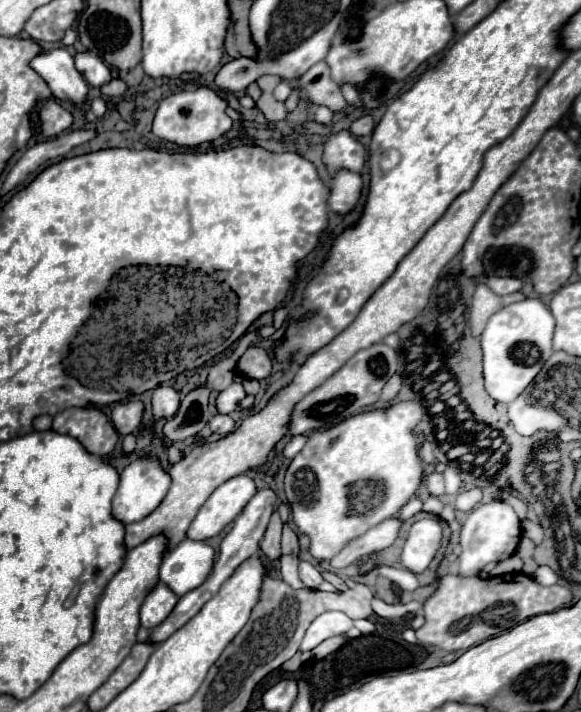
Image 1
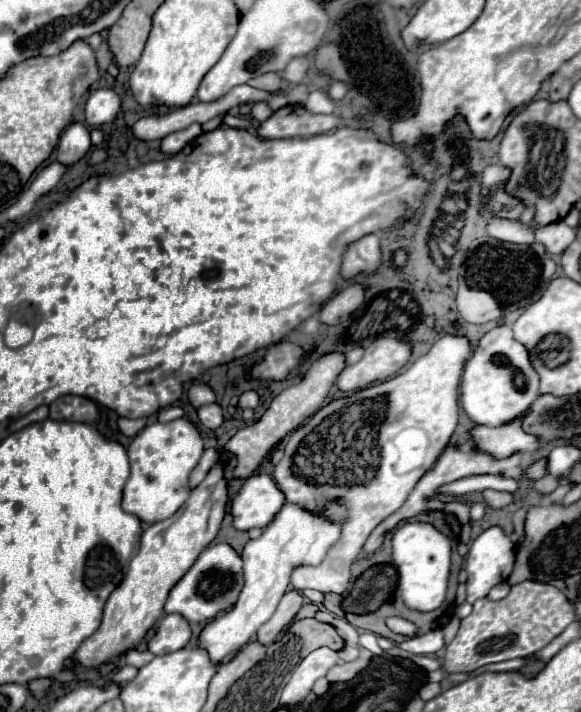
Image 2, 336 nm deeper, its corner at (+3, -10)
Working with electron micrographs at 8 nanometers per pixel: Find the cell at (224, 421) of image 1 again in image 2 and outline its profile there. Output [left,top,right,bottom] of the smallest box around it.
[199,404,223,430]

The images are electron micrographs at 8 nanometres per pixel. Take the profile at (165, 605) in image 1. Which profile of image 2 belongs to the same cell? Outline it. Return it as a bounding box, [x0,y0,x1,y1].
[147,614,191,654]

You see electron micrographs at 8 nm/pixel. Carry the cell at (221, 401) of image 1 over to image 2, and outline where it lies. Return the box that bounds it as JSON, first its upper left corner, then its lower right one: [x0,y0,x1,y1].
[239,390,259,410]

